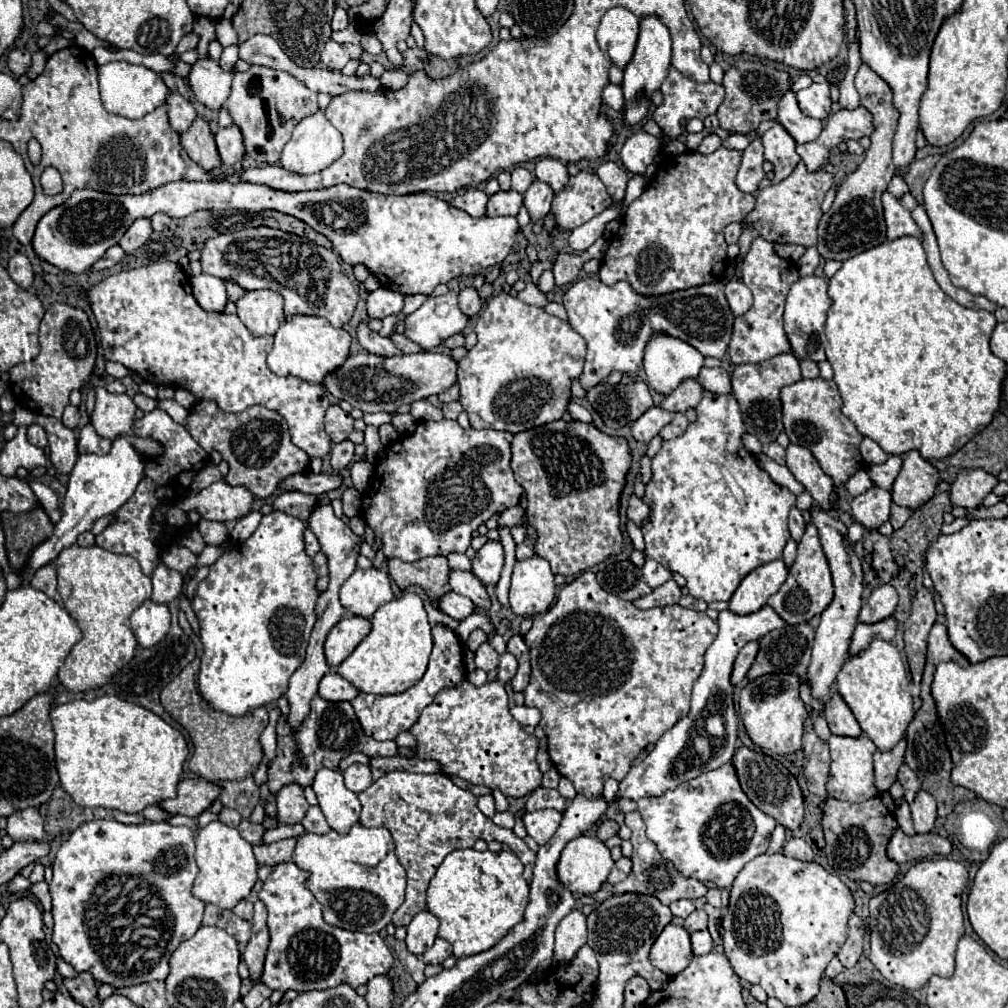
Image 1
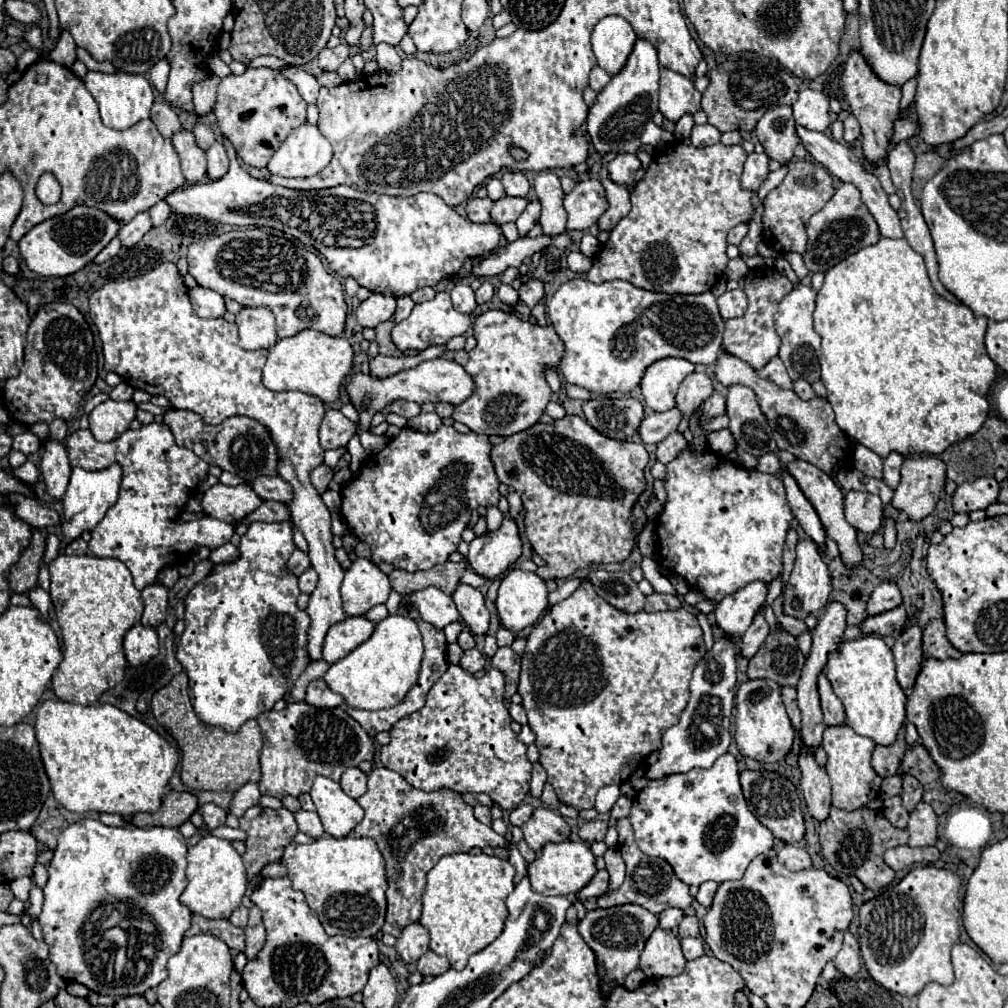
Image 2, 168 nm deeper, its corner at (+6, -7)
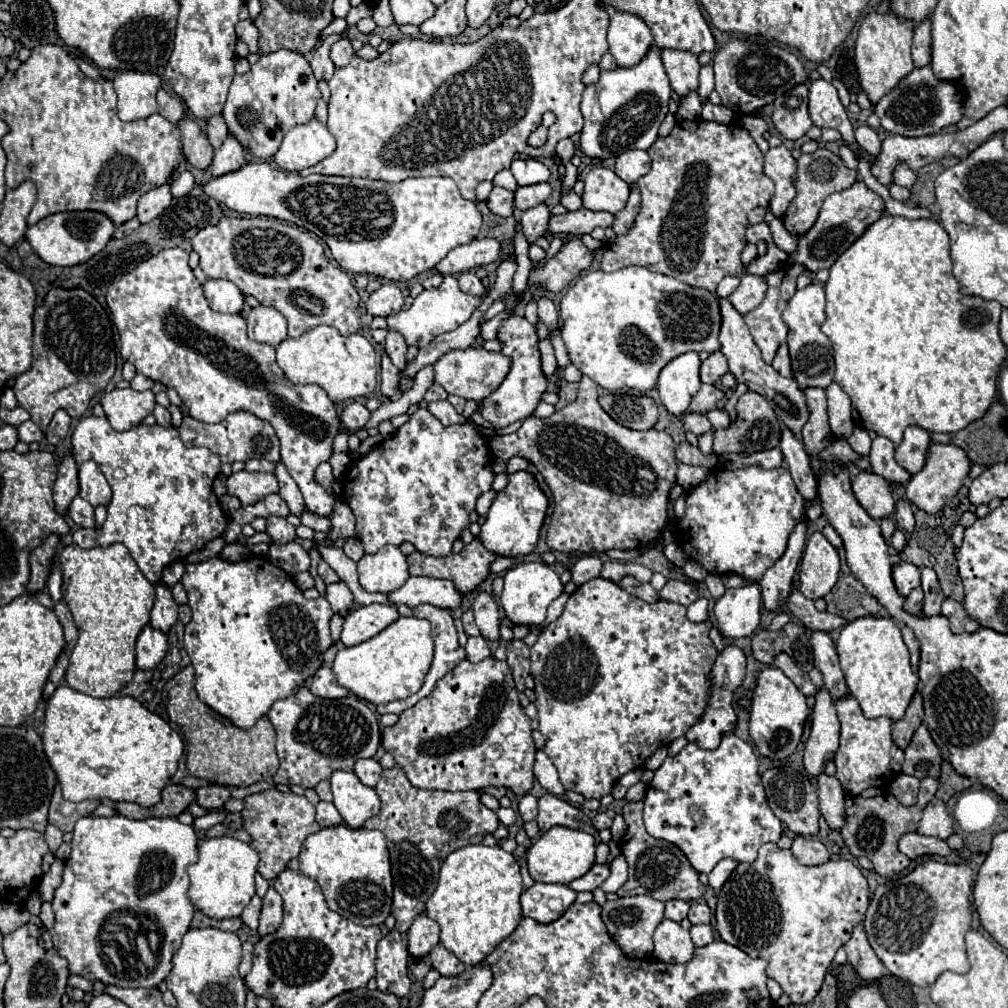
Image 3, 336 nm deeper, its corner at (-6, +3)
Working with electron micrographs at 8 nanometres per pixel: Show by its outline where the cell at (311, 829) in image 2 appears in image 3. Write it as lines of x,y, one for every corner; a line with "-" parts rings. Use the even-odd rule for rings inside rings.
318,802
316,804
316,822
320,824
320,826
336,826
336,824
340,824
342,822
342,816
340,816
340,812
336,810
336,806
334,804
330,804
330,802

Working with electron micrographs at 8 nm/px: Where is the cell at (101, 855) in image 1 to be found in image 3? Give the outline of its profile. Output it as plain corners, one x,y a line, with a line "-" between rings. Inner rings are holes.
120,814
112,818
84,816
74,826
72,852
66,860
62,886
56,890
52,908
56,924
50,930
56,952
68,960
72,974
78,974
90,982
104,982
122,988
152,988
158,986
172,970
172,956
182,944
182,936
188,932
194,906
188,898
190,878
186,868
196,864
196,832
192,826
178,822
176,818
146,818
130,820
-
128,930
134,936
146,938
146,946
138,950
130,940

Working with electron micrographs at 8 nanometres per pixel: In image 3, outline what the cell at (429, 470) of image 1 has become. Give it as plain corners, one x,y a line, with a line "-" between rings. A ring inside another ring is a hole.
420,408
404,426
398,428
398,432
350,464
342,490
356,516
356,534
360,536
366,554
376,554
386,544
400,546
402,542
412,542
418,552
448,556
454,540
458,540
460,532
470,526
468,514
476,508
478,496
490,490
492,480
494,470
488,440
470,424
442,426
442,422
434,418
428,408

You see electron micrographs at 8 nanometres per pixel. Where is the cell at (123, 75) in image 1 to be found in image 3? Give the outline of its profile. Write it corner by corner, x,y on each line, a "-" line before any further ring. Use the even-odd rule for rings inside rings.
116,72
114,88
118,94
118,118
124,122
142,120
156,112
156,92
160,78
152,72

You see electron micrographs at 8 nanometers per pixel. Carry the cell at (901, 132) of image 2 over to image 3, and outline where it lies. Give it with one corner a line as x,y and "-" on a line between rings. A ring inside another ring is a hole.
930,64
922,68
914,68
892,92
884,94
876,106
874,114
880,118
880,124
890,134
902,134
902,136
928,136
938,134
942,128
958,124
964,112
964,102
968,94
964,90
962,82
952,80
940,80
934,76

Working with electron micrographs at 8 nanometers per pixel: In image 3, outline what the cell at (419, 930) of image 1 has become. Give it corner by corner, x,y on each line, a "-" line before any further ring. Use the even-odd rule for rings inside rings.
426,914
416,916
416,920
412,922
412,926
406,932
406,936
408,936
408,952
414,958
422,958
422,956
430,954
430,950
438,944
438,934
440,934
438,922
434,922

